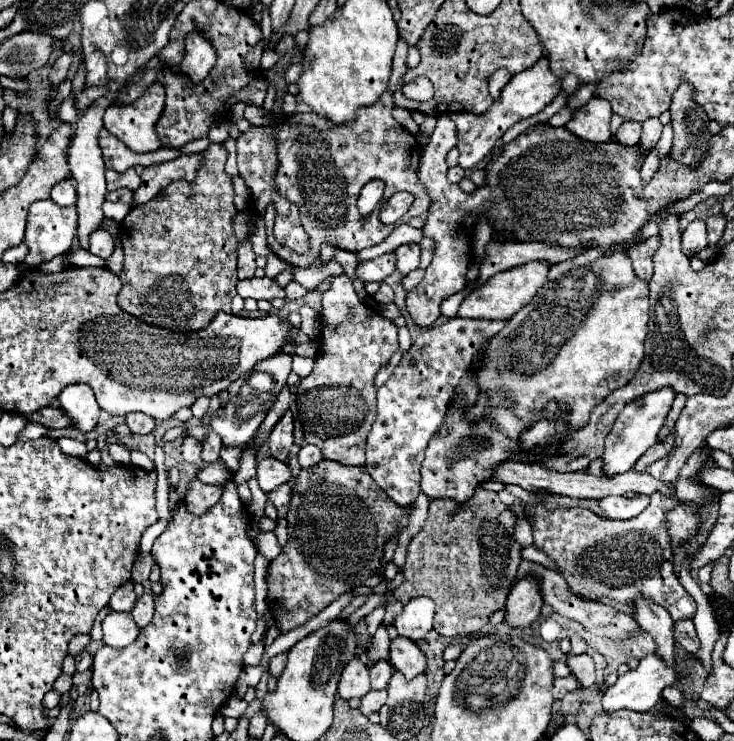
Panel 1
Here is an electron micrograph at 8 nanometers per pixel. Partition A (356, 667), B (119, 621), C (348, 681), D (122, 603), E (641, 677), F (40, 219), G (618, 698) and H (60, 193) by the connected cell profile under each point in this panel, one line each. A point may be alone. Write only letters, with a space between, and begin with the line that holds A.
A C
B
D
E G
F
H

